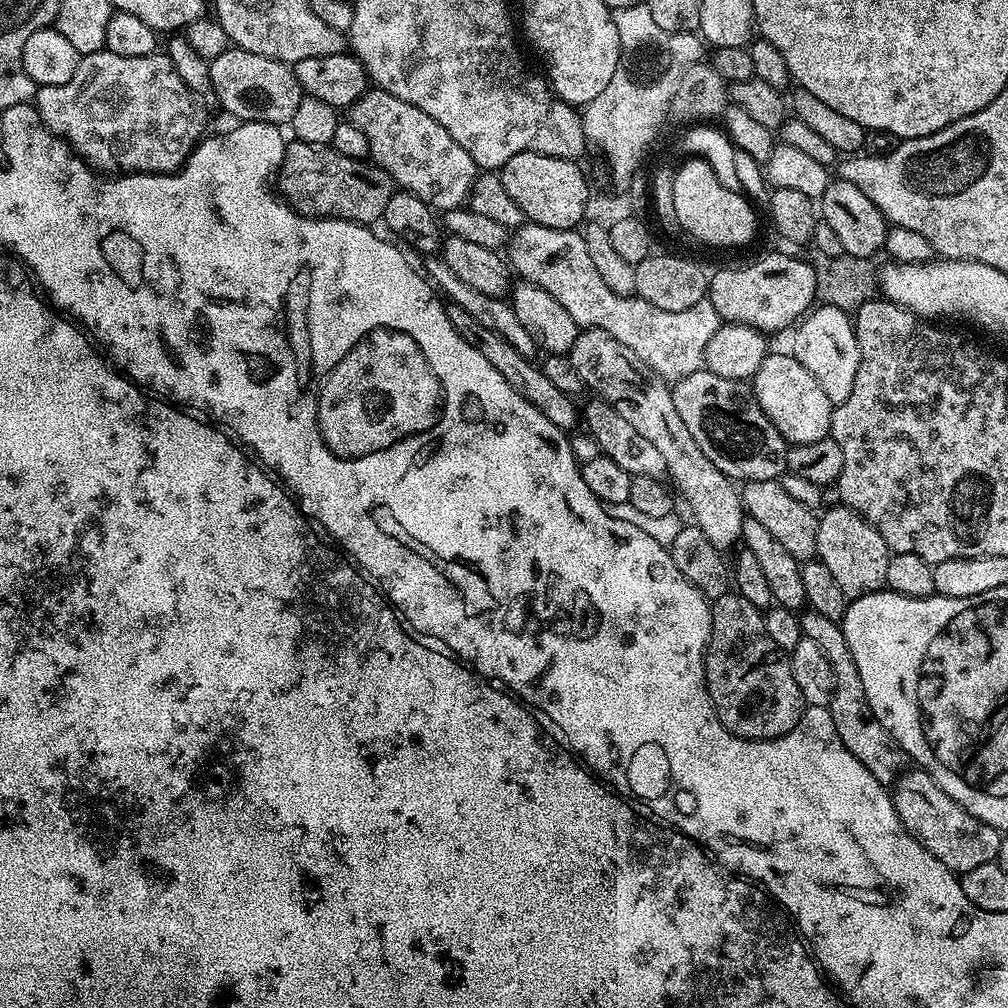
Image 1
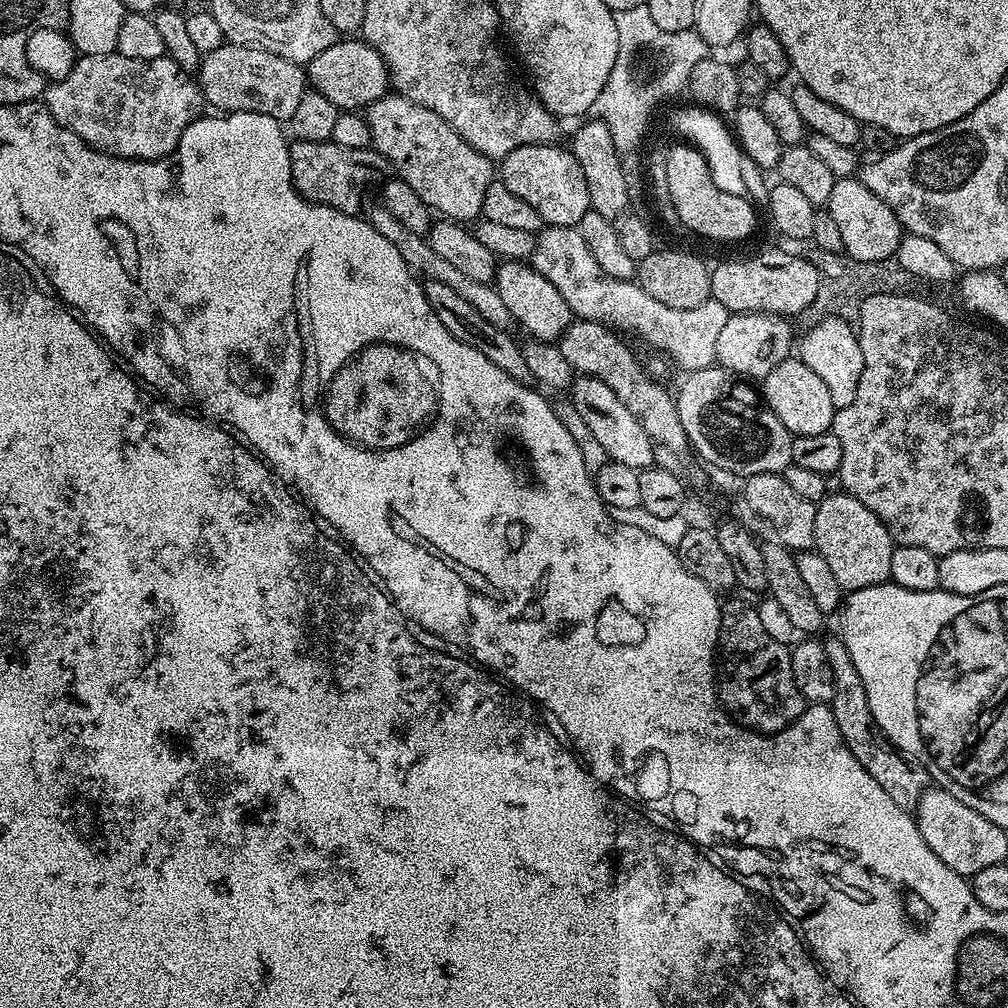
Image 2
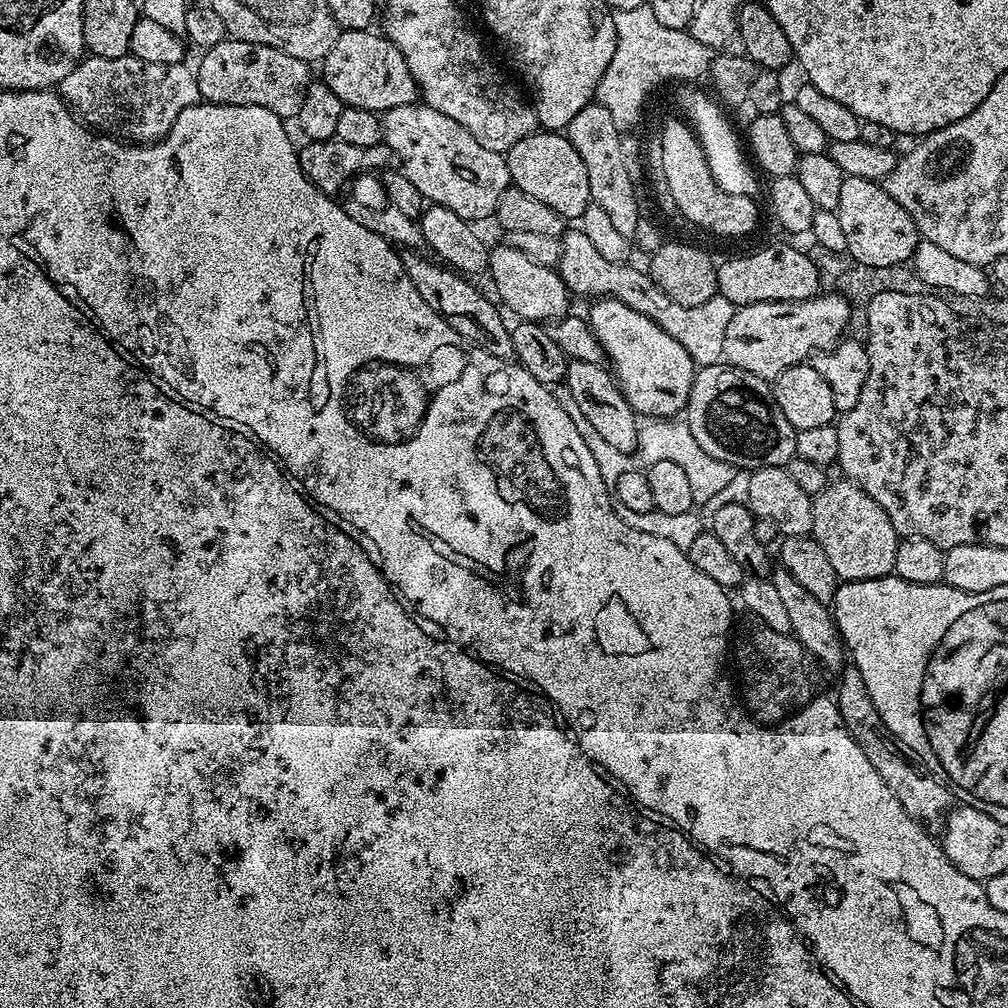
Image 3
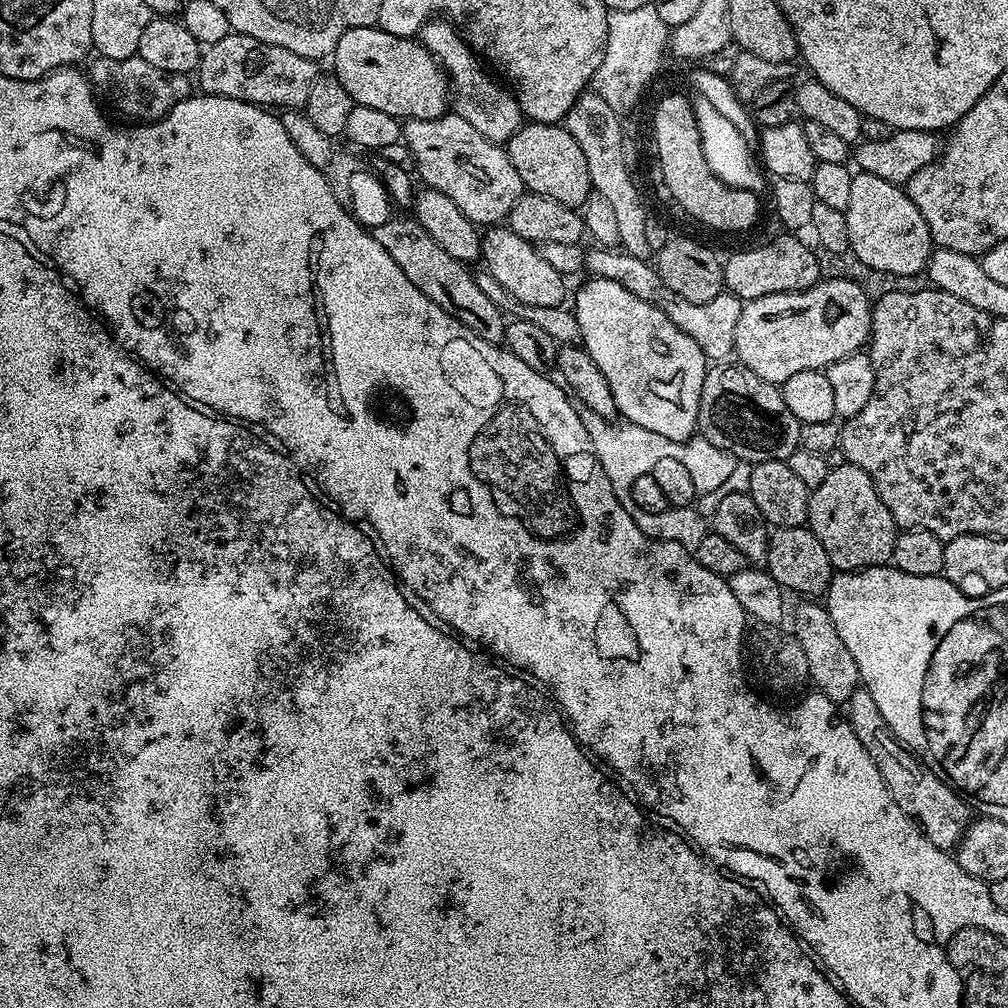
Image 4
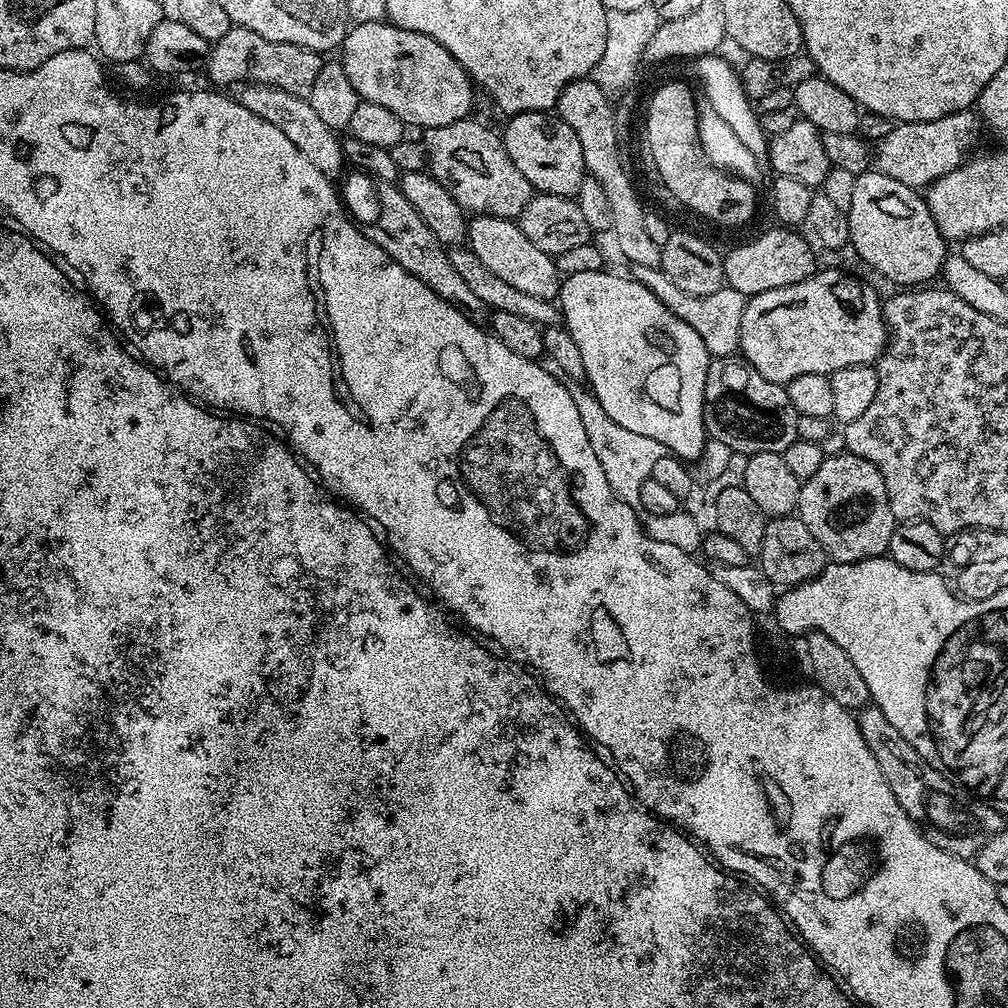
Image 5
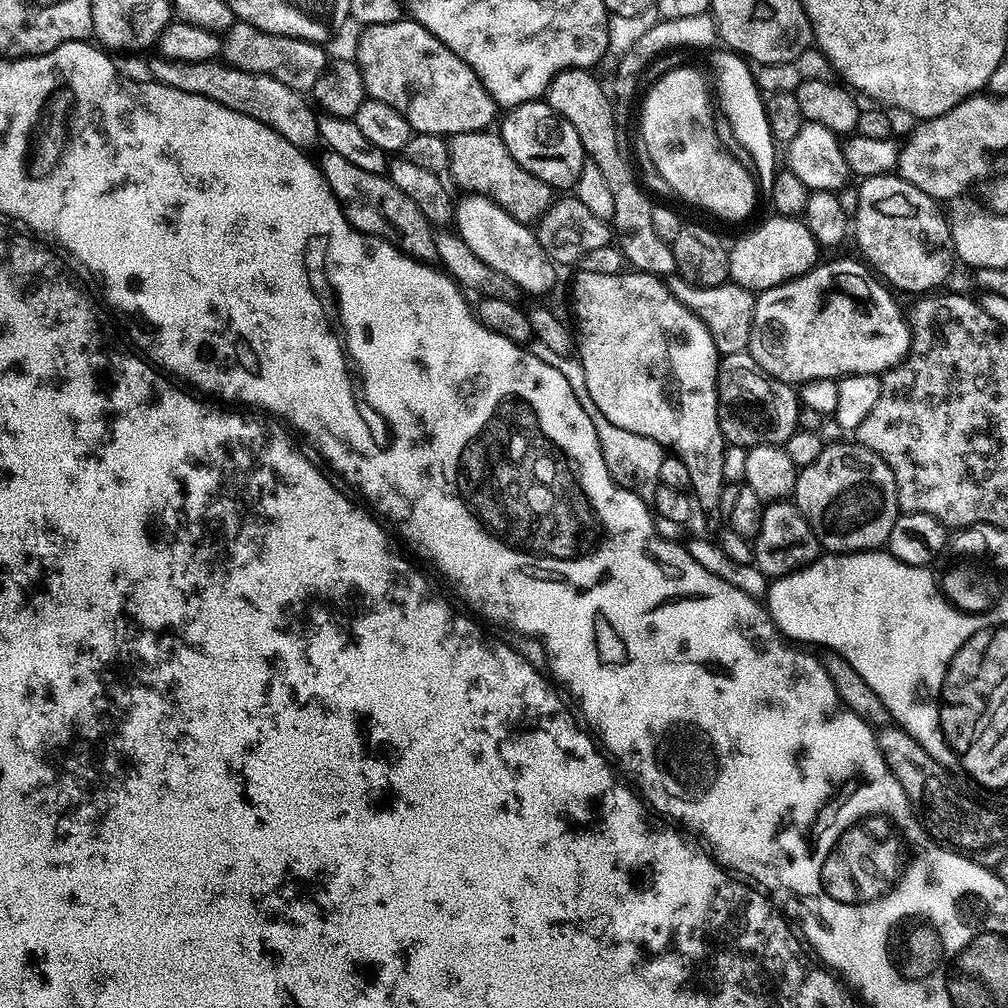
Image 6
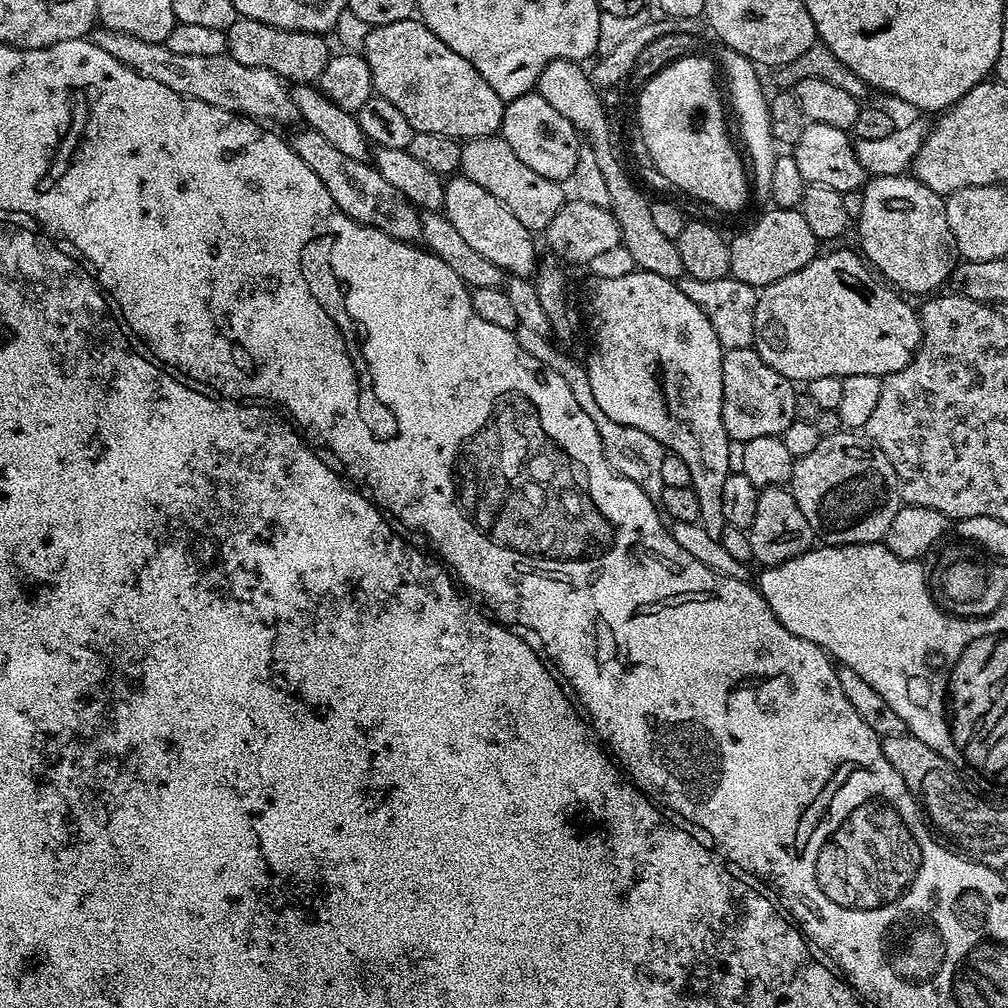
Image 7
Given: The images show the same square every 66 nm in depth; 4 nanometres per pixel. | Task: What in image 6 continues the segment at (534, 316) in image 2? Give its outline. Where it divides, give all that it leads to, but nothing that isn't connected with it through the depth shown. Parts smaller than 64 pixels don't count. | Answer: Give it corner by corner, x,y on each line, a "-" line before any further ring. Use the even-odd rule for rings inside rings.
471,194
463,198
465,200
461,204
459,201
454,208
454,231
462,238
462,242
466,242
466,246
470,246
470,250
474,250
474,254
478,254
482,262
486,262
486,266
498,270
498,274
506,274
506,278
510,278
510,282
515,284
521,293
533,292
534,295
540,296
543,292
550,291
556,284
558,268
552,263
546,250
542,250
535,231
529,225
518,222
513,216
506,214
506,210
502,210
502,206
498,206
493,200

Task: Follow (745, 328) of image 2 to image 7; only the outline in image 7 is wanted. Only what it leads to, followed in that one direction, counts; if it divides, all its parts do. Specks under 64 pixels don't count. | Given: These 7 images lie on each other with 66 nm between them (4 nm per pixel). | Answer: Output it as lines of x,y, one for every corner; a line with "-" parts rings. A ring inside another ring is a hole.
853,252
817,255
816,259
802,266
802,270
774,282
757,295
754,347
768,368
778,370
778,374
790,381
807,382
814,378
843,378
854,374
883,378
889,372
902,370
910,363
920,346
920,318
917,309
911,308
899,291
893,290
883,279
873,275
869,265

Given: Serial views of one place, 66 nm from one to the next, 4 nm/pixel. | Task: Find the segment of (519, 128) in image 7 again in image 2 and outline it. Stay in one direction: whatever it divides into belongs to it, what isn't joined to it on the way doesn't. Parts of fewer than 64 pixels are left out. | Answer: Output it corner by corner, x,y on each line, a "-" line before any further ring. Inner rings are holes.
527,144
510,150
498,164
499,183
538,210
541,221
553,228
576,228
582,214
590,211
592,203
586,190
586,174
578,166
578,158
567,147
554,144

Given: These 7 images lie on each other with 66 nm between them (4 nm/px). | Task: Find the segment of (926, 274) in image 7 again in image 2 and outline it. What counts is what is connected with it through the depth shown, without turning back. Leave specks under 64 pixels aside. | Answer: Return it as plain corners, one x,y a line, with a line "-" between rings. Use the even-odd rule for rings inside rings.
837,178
826,205
830,218
834,218
838,230
842,234
842,246
847,255
858,262
878,263
882,259
895,257
902,229
894,210
878,198
858,178

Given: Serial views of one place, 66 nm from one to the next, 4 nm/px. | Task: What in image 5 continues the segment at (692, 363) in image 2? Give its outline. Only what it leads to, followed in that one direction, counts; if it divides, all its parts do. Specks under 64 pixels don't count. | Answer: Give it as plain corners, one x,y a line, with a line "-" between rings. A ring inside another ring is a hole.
635,266
634,279
642,282
642,286
649,288
658,298
658,302
662,302
662,306
666,306
666,310
678,314
678,318
682,318
682,322
686,322
692,329
698,330
698,334
706,342
709,357
732,358
740,352
742,314
746,303
746,298
741,292
725,286
714,294
705,296
686,294
686,290
678,290
678,286
674,286
674,282
670,282
670,278
666,278
666,274
661,268
651,268
650,266

